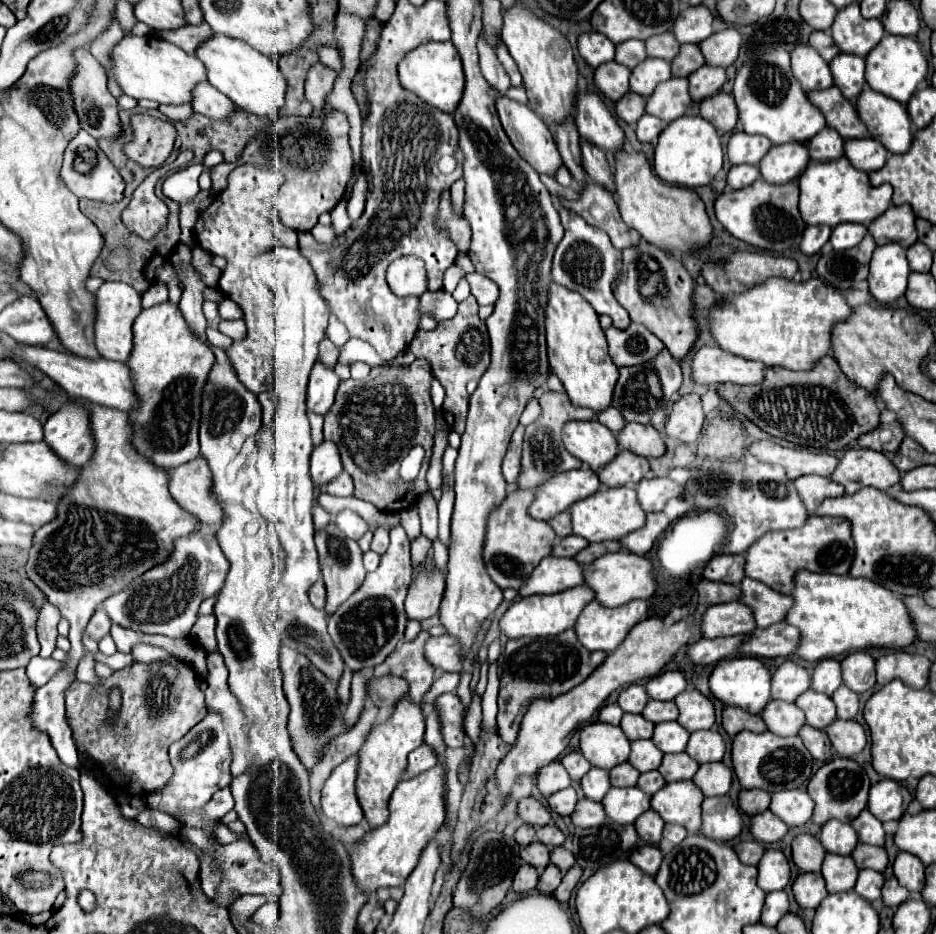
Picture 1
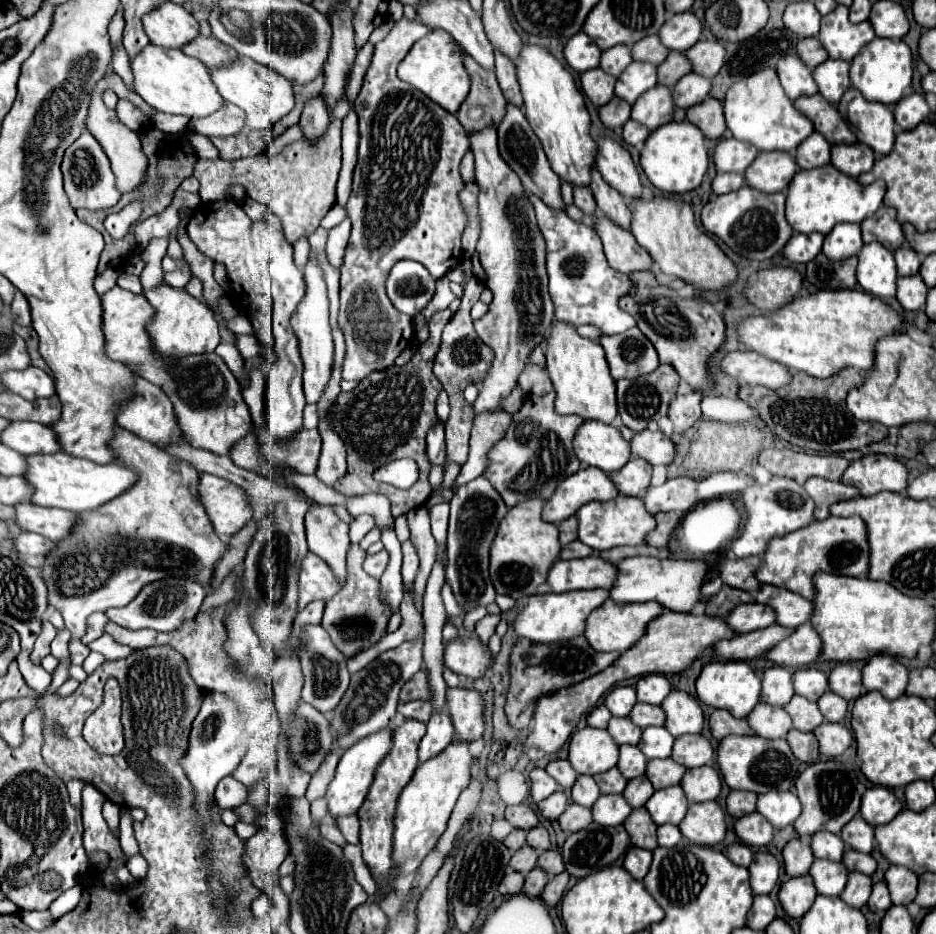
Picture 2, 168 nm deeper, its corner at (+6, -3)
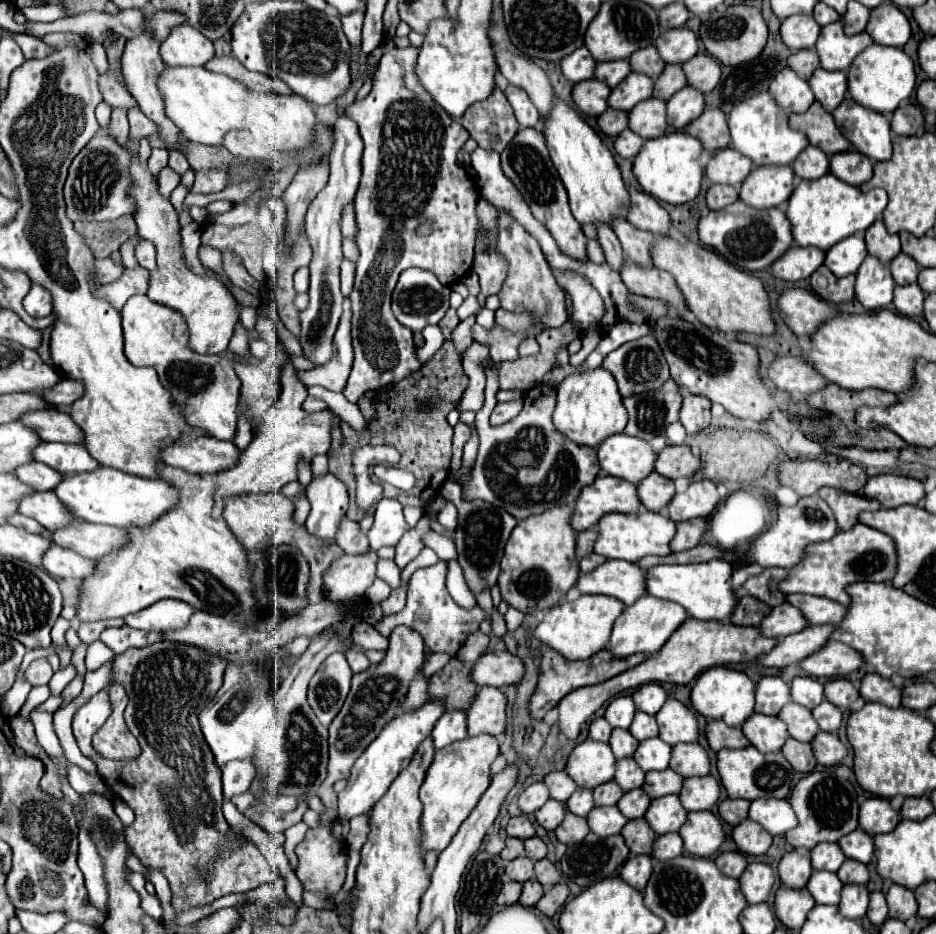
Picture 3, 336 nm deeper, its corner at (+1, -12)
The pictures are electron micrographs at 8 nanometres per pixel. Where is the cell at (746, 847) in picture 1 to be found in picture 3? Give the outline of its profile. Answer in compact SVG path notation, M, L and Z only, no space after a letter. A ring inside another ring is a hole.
M724 852L716 858L718 868L722 868L722 872L726 872L726 876L730 878L740 878L742 872L746 870L746 858L740 852Z

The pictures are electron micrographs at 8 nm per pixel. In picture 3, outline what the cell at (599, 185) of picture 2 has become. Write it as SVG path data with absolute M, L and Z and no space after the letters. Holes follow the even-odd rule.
M614 218L612 230L616 232L616 236L624 248L624 256L628 260L634 260L636 264L642 264L642 266L652 266L652 260L650 260L650 244L654 242L652 232L634 228L624 218Z

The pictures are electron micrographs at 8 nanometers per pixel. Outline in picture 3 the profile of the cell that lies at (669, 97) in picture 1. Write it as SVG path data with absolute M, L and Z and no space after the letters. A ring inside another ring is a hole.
M658 98L644 100L630 112L630 130L638 132L644 140L658 138L666 132L666 102Z

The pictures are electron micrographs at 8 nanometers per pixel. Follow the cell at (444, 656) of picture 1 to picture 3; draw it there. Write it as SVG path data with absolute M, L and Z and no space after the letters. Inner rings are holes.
M484 652L470 670L470 678L478 686L512 686L522 678L522 662L510 652Z

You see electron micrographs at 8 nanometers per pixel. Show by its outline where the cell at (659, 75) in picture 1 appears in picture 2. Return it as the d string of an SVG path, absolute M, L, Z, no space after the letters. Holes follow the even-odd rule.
M633 61L629 67L621 73L615 85L615 95L625 99L629 105L635 103L635 99L645 93L647 89L657 85L657 67L651 63L639 63Z

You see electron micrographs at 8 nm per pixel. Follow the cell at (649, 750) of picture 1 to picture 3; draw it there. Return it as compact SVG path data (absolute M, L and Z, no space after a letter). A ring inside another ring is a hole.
M620 758L616 762L616 774L614 780L624 792L630 792L634 788L642 788L644 784L644 770L636 764L634 758Z

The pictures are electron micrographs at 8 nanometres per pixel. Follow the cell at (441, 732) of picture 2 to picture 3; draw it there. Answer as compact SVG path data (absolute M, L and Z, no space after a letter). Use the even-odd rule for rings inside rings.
M446 712L434 724L432 740L436 750L446 748L448 744L464 738L466 738L466 716L462 716L462 712Z

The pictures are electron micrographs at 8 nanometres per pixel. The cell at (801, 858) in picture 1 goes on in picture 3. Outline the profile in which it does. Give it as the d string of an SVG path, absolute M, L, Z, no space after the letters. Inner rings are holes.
M792 850L784 854L778 866L778 874L784 886L788 888L804 888L810 880L812 874L812 864L810 864L810 854L802 850Z

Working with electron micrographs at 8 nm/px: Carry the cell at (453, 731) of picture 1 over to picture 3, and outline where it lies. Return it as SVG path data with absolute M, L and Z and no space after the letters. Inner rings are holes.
M480 688L466 710L468 734L500 736L506 730L506 696L496 688Z

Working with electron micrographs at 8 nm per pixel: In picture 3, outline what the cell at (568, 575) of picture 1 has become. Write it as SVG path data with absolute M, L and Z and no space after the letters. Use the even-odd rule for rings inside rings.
M606 560L596 570L580 574L576 588L582 594L604 594L618 598L626 606L646 594L642 570L634 562L626 560Z

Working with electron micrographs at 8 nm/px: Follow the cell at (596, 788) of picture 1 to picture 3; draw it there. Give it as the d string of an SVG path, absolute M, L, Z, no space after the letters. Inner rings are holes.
M580 788L576 790L570 800L566 802L568 810L576 816L588 816L588 812L594 808L594 798L592 798L592 790L586 790L586 788Z

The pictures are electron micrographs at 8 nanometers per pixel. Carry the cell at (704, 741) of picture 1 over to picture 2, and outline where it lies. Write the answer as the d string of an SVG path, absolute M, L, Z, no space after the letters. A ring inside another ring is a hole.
M681 735L675 739L671 757L683 767L701 767L711 761L713 747L703 735Z

